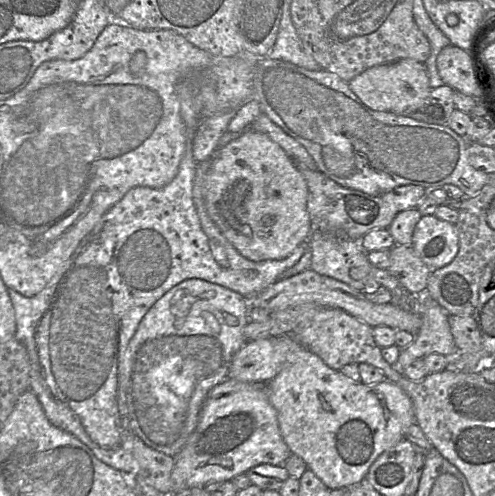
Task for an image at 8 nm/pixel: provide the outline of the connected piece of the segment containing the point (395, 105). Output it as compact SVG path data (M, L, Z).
M412 59L371 67L350 80L348 85L370 109L404 116L419 110L432 90L424 63Z

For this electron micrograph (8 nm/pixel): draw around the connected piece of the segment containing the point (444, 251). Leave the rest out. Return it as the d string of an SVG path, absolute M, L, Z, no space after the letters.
M433 215L420 218L415 226L412 244L415 253L431 269L449 264L459 249L455 225Z

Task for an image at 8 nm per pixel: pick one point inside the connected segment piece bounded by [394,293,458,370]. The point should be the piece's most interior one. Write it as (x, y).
(434, 336)

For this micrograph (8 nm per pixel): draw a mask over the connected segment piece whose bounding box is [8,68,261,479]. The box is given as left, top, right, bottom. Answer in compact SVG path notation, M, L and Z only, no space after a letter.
M197 68L187 71L183 74L180 79L177 81L175 90L180 102L180 113L186 127L186 148L184 155L179 164L178 172L174 179L167 184L166 186L160 189L154 189L149 187L137 186L131 188L123 198L118 201L113 207L111 207L95 225L92 231L86 235L79 246L76 249L75 257L72 264L69 267L62 267L47 283L47 285L36 295L32 297L25 297L19 292L8 288L8 294L10 296L11 302L15 311L16 319L16 330L14 338L20 341L26 348L29 355L30 363L40 363L44 380L50 389L52 395L59 401L65 403L69 408L79 417L85 431L90 436L90 438L97 443L99 446L104 449L113 448L119 445L120 441L123 441L125 448L125 457L127 457L128 462L131 462L131 466L127 468L127 473L123 468L119 468L119 471L128 478L135 478L139 470L139 463L135 459L133 454L133 445L134 445L134 433L127 427L125 419L123 419L119 412L118 402L117 402L117 377L118 377L118 361L119 355L122 352L125 352L126 347L132 336L134 335L141 319L151 308L151 306L160 299L168 290L170 290L175 285L181 283L184 280L197 278L202 279L207 282L218 284L230 290L233 290L246 299L250 299L252 296L258 294L257 290L261 284L259 282L254 282L254 280L248 280L247 278L241 275L241 270L232 270L232 265L238 265L235 254L237 250L235 247L225 238L226 248L226 257L229 265L225 268L220 266L214 259L210 247L209 239L204 233L200 220L197 214L197 210L193 201L193 183L196 172L196 162L193 159L193 138L195 131L201 121L203 120L203 110L209 99L213 99L215 91L217 88L217 77L209 69L206 68Z

